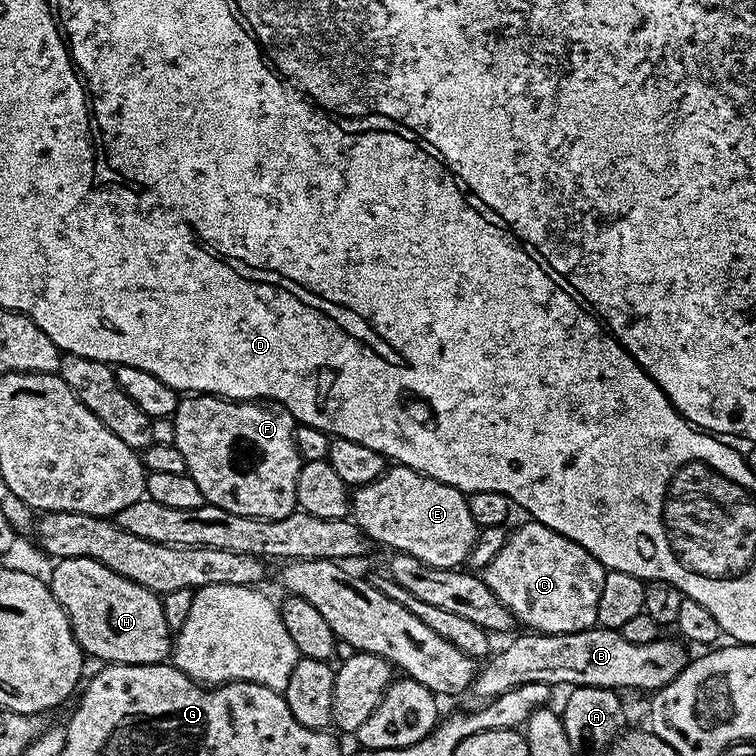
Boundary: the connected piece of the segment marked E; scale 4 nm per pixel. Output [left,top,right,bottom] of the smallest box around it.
[350,466,477,568]

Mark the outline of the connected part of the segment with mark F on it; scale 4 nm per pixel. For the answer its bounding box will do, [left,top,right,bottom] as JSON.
[174,394,300,520]

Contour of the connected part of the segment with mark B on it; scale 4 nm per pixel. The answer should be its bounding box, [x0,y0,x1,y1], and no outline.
[470,626,690,701]

